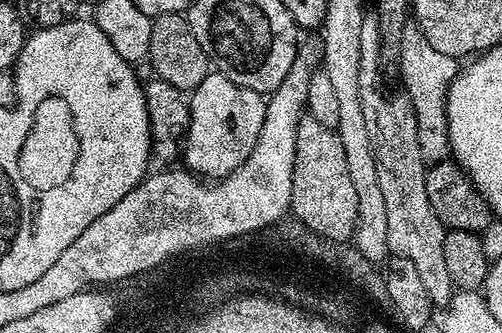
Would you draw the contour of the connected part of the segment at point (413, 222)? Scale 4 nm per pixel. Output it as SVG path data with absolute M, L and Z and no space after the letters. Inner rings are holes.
M374 17L364 18L361 25L361 77L359 92L361 93L361 109L365 113L365 125L369 129L369 141L373 141L373 153L377 161L377 181L381 184L381 193L385 197L385 214L389 221L389 241L387 250L392 256L410 261L417 268L417 274L429 293L429 301L435 309L446 308L457 288L449 277L449 268L445 266L445 237L447 231L443 223L433 213L433 205L429 205L429 193L425 193L425 177L427 167L421 157L421 149L417 145L417 117L413 113L413 105L406 93L390 95L383 88L383 79L379 76L379 67L384 66L383 55L379 51L379 22Z

